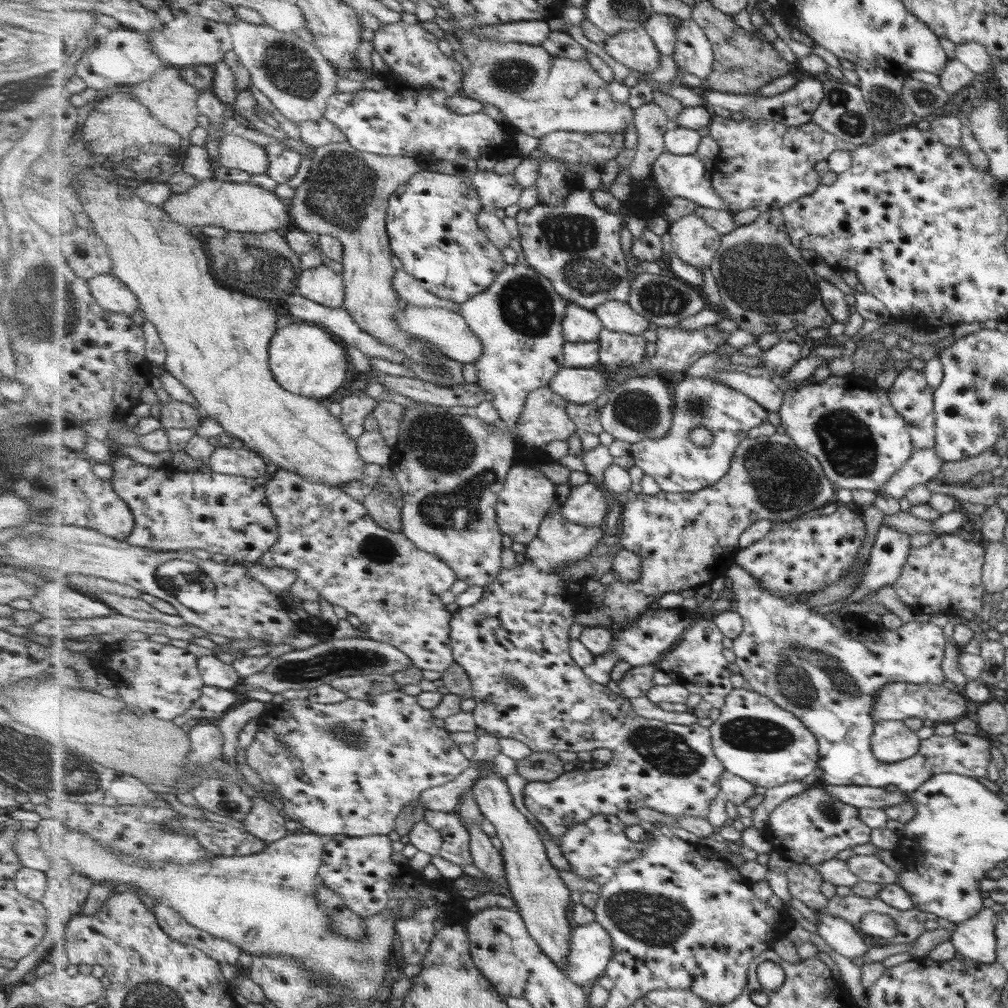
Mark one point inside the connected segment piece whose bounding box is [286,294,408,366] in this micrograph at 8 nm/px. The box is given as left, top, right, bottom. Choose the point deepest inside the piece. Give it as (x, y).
(338, 321)

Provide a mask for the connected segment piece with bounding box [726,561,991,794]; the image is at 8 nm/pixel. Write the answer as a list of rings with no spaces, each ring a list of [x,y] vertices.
[[[736,562],[730,563],[730,567],[726,571],[726,575],[732,579],[733,587],[732,591],[735,592],[736,598],[733,599],[731,610],[740,612],[740,615],[744,618],[744,631],[733,640],[732,649],[737,655],[736,662],[741,667],[741,674],[748,682],[750,690],[760,693],[762,696],[767,696],[769,700],[773,700],[783,708],[789,709],[789,712],[793,712],[805,723],[805,726],[809,728],[811,732],[818,738],[820,742],[820,762],[819,768],[823,770],[821,778],[827,784],[833,784],[837,786],[845,786],[847,784],[855,786],[869,786],[869,787],[883,787],[887,784],[893,784],[897,786],[897,791],[904,793],[911,793],[917,790],[921,784],[925,782],[933,774],[941,774],[942,772],[949,772],[953,774],[968,776],[969,778],[975,778],[975,776],[986,777],[987,765],[989,764],[989,748],[990,744],[987,740],[983,739],[982,733],[980,734],[961,734],[960,732],[954,732],[951,736],[939,736],[938,734],[932,734],[928,738],[921,739],[917,752],[908,759],[898,760],[897,762],[879,762],[871,751],[871,736],[872,730],[875,726],[875,721],[872,719],[872,704],[875,702],[875,694],[881,686],[885,686],[885,683],[892,683],[901,681],[909,684],[941,684],[945,678],[940,669],[941,658],[943,658],[943,646],[944,639],[941,627],[937,627],[935,624],[927,621],[925,623],[918,622],[916,620],[903,623],[895,630],[885,630],[885,627],[871,623],[863,618],[863,615],[839,615],[837,610],[829,612],[825,615],[815,613],[808,605],[808,598],[814,592],[804,592],[804,594],[798,594],[798,596],[777,596],[773,592],[767,592],[764,586],[752,575],[748,569],[739,566]]]

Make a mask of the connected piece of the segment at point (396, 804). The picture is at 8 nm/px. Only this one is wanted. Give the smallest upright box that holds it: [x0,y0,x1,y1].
[246,690,473,839]

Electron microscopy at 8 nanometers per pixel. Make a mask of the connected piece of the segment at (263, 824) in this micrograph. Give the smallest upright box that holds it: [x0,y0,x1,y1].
[243,793,288,844]

